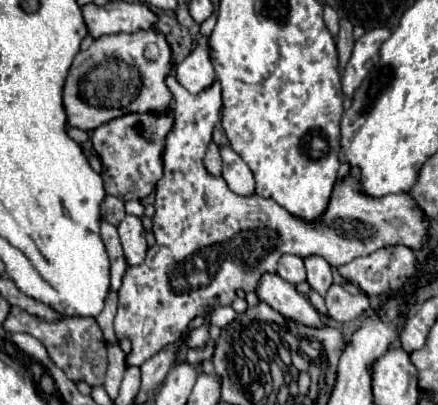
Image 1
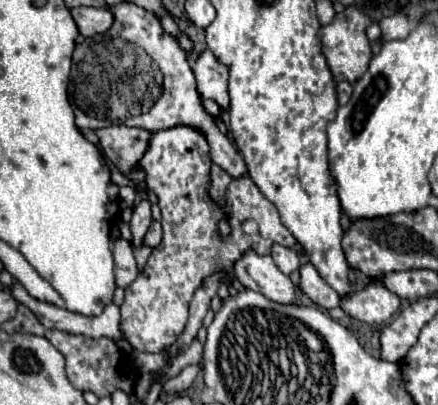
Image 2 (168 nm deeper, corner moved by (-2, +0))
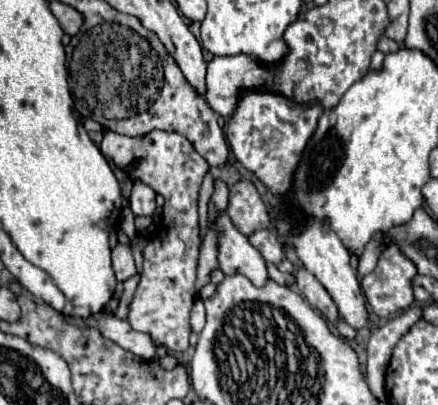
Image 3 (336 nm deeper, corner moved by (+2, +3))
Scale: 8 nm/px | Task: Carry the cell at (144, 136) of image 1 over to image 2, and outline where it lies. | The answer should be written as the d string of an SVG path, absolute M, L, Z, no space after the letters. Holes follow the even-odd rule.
M110 126L96 130L104 156L134 182L134 190L146 190L146 172L140 166L148 150L152 132L130 126Z

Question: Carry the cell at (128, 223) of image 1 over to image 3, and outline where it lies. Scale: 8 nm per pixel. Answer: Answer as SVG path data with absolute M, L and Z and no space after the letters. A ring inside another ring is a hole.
M134 179L130 207L132 207L134 215L152 215L156 211L156 191L152 187L148 187L146 183Z

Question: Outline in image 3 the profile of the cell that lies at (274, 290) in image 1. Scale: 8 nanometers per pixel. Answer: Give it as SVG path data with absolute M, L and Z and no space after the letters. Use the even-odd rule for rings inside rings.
M220 211L214 219L218 231L218 267L226 275L246 275L254 285L264 285L268 281L266 261L254 249L246 235L242 235L230 221L226 211Z

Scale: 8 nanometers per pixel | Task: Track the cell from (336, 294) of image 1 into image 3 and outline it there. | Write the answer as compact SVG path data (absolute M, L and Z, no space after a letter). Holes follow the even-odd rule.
M394 243L394 245L388 245L382 253L380 253L380 263L376 265L376 269L366 275L362 279L362 291L372 307L372 311L378 315L378 317L390 317L398 311L406 311L408 307L414 305L414 293L412 293L412 279L416 275L416 265L400 251L400 247Z

